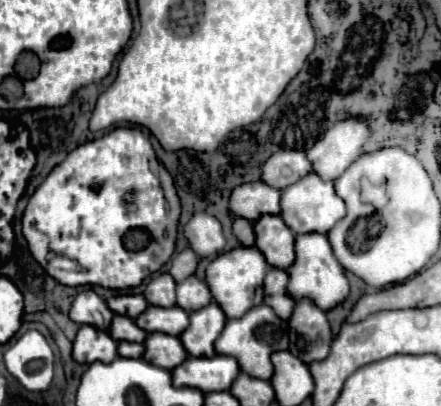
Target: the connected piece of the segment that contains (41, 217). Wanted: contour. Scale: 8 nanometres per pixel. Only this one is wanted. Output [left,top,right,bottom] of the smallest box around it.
[22,128,180,290]

